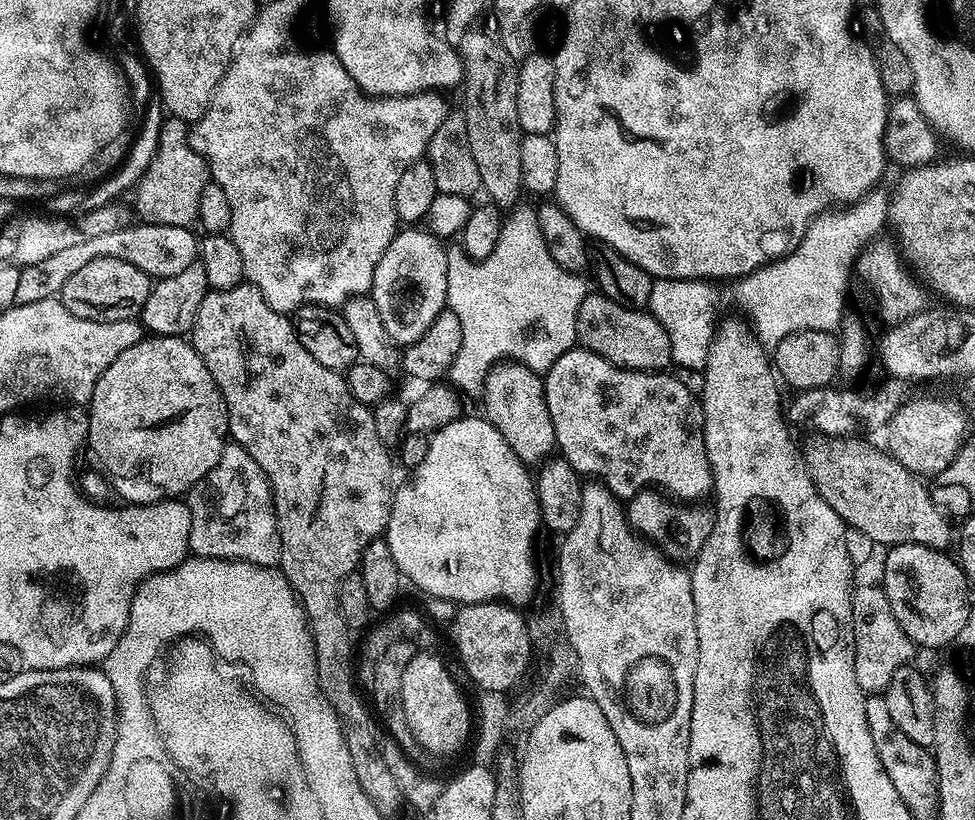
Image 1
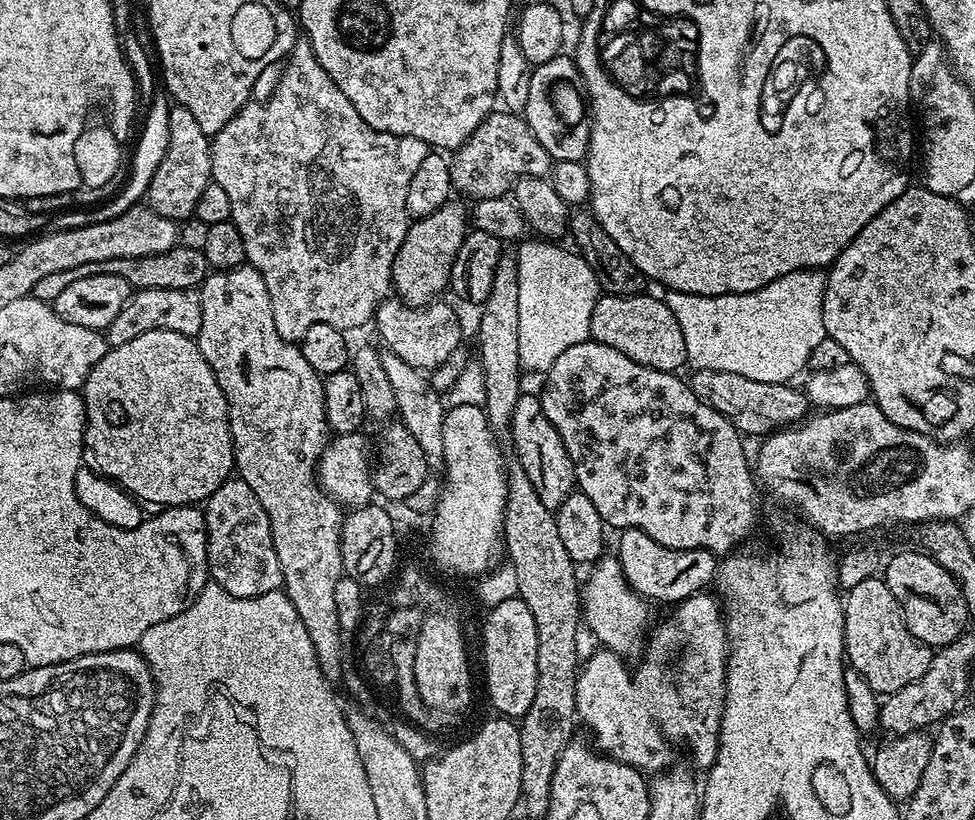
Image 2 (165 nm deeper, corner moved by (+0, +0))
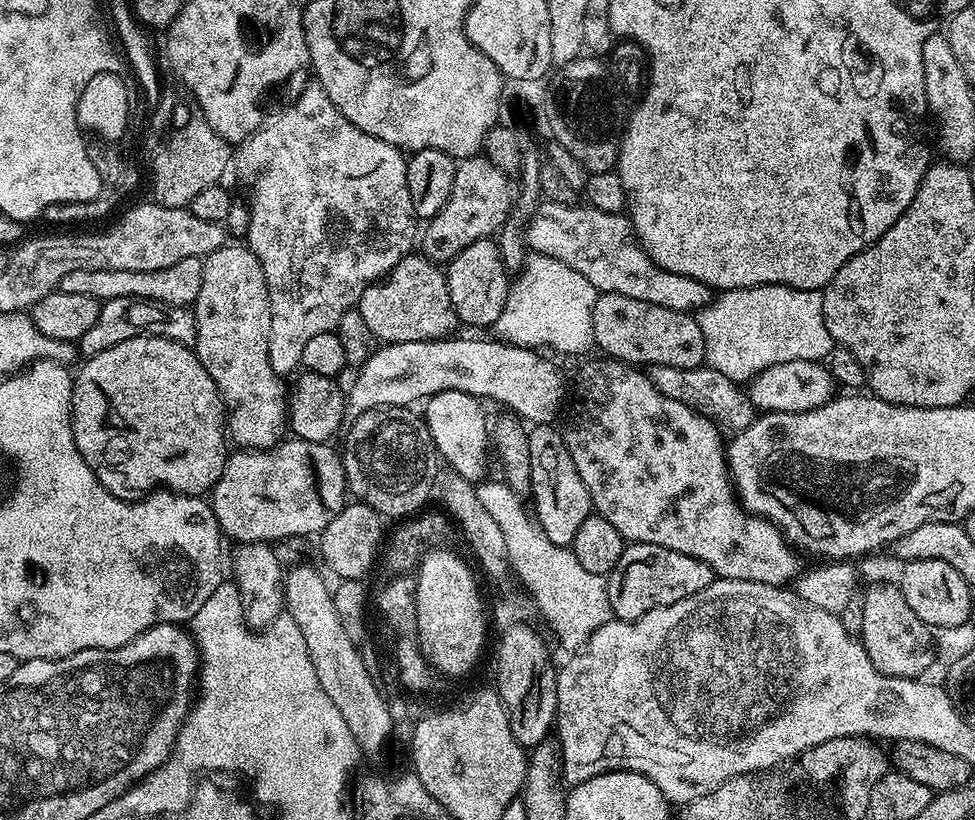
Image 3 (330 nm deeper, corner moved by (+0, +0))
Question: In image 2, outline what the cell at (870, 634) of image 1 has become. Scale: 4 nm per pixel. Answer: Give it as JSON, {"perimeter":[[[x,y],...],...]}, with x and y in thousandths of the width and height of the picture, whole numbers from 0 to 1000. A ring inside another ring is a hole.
{"perimeter":[[[906,705],[880,710],[880,715],[869,718],[865,734],[866,798],[869,809],[876,817],[880,817],[880,822],[884,822],[884,827],[888,827],[888,832],[898,845],[914,846],[920,844],[933,837],[938,829],[944,829],[946,822],[950,822],[958,799],[957,791],[944,780],[939,780],[937,773],[933,771],[927,757],[925,744],[921,739],[917,724],[913,724],[913,715],[909,715]]]}

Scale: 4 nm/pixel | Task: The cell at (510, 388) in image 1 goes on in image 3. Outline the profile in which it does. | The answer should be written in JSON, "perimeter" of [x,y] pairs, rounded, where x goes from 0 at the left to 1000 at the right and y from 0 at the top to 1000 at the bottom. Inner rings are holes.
{"perimeter":[[[550,520],[543,526],[542,543],[544,544],[544,573],[546,574],[546,599],[544,609],[550,613],[548,620],[548,633],[554,639],[560,655],[572,667],[584,667],[589,661],[589,651],[601,637],[603,629],[608,628],[609,621],[605,598],[601,598],[601,588],[597,588],[597,578],[593,578],[593,568],[589,568],[589,559],[585,559],[585,549],[581,549],[578,533],[566,520]]]}

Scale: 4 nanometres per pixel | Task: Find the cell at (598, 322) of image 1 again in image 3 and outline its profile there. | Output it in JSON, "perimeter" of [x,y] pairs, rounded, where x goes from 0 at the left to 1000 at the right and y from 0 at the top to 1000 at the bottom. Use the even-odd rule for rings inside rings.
{"perimeter":[[[614,357],[609,368],[610,423],[616,424],[621,435],[649,446],[691,446],[699,451],[719,448],[723,443],[720,402],[709,380],[683,378],[683,373],[671,373],[671,368],[658,368],[654,363],[642,363],[642,359]]]}

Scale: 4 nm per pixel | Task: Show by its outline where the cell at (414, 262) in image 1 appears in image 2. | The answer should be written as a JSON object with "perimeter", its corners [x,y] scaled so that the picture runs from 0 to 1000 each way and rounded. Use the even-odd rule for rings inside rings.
{"perimeter":[[[461,241],[453,252],[445,256],[445,261],[424,267],[419,272],[418,284],[402,326],[402,350],[414,370],[428,373],[442,371],[454,351],[461,350],[466,315],[482,282],[481,255],[476,255],[471,246],[471,243]]]}

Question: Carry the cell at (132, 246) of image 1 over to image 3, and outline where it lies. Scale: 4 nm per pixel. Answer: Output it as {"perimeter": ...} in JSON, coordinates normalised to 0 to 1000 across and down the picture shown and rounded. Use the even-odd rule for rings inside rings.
{"perimeter":[[[187,315],[187,320],[178,320],[178,324],[166,329],[76,329],[64,339],[61,355],[88,359],[104,368],[117,363],[142,363],[192,376],[200,372],[203,354],[207,354],[208,328],[208,316]]]}

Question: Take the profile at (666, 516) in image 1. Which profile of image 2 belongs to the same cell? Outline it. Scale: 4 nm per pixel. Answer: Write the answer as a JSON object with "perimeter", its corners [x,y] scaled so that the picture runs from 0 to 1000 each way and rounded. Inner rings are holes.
{"perimeter":[[[641,644],[635,650],[636,673],[634,682],[640,691],[640,701],[647,709],[648,718],[666,733],[682,732],[686,739],[698,732],[721,723],[727,711],[733,709],[736,696],[735,674],[723,668],[691,671],[671,661],[658,646]]]}

